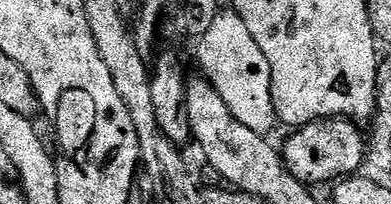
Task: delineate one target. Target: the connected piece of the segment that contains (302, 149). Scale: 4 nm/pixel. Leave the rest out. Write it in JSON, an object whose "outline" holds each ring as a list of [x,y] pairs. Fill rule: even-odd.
{"outline":[[[325,117],[323,121],[313,121],[307,125],[295,128],[294,133],[286,141],[286,146],[281,146],[280,152],[283,161],[285,161],[290,174],[296,179],[300,179],[307,187],[314,185],[326,185],[337,183],[343,179],[349,179],[361,170],[362,164],[365,163],[368,141],[362,138],[362,133],[357,124],[349,119],[341,117]]]}

